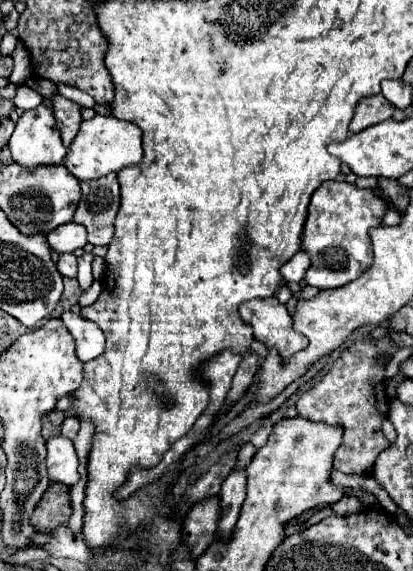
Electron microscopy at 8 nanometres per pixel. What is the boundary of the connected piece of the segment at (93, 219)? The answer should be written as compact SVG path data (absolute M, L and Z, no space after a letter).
M107 174L105 178L81 182L83 198L73 216L87 228L87 242L93 246L109 244L113 238L113 224L119 210L119 182L117 174Z

